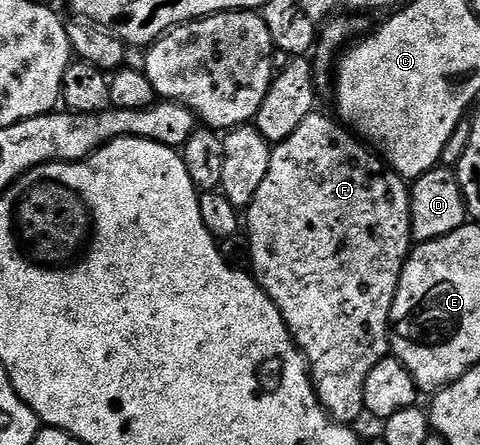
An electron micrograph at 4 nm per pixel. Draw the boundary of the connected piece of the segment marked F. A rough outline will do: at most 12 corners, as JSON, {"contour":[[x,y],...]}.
{"contour":[[335,117],[275,143],[250,273],[333,422],[414,249],[409,183]]}

